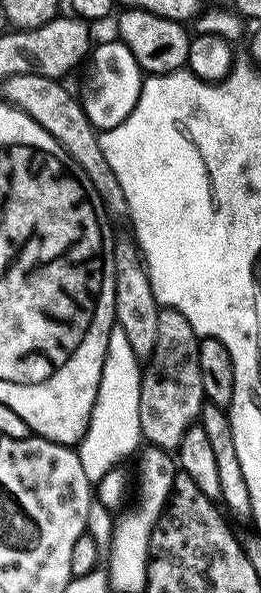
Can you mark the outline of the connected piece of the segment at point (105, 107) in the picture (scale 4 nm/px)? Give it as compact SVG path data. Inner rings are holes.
M120 40L112 41L101 42L98 46L96 43L92 47L87 62L89 71L85 74L85 87L79 90L81 107L87 112L87 120L91 120L98 132L115 128L131 116L139 100L143 81L143 71L135 56L131 56L131 48L127 48Z

